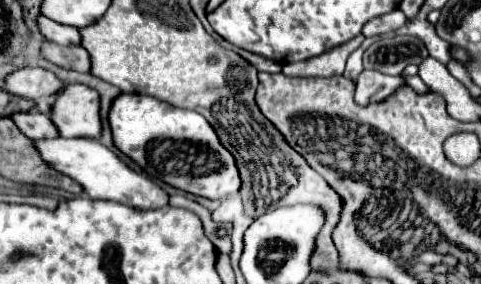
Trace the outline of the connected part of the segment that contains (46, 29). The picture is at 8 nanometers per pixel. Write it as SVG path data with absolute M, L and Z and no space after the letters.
M41 16L39 28L41 28L41 34L51 42L57 42L61 46L77 46L77 44L81 46L81 34L79 34L79 28L75 26L63 26L59 22L53 22Z

